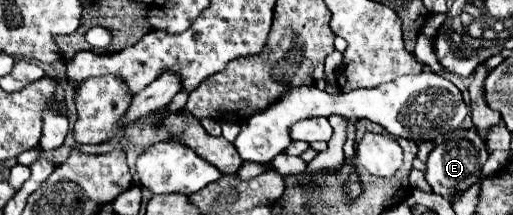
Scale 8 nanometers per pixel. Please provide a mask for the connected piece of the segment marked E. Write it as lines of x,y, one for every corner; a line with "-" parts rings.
453,130
429,154
429,160
426,162
425,180
429,182
429,186
435,194
447,198
455,192
461,192
461,190
467,190
469,186
473,186
473,182
481,174
483,164
487,162
487,156
489,156
487,144
479,138
477,132
473,132
473,130

